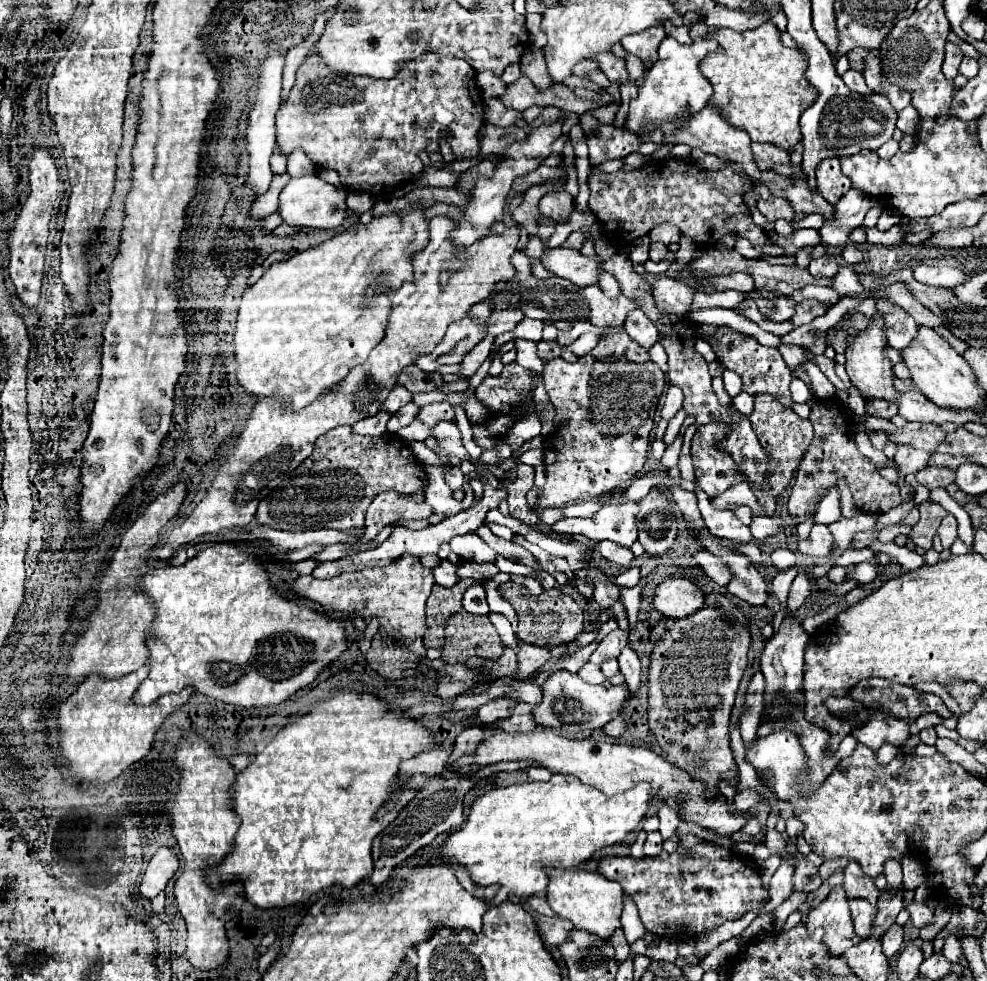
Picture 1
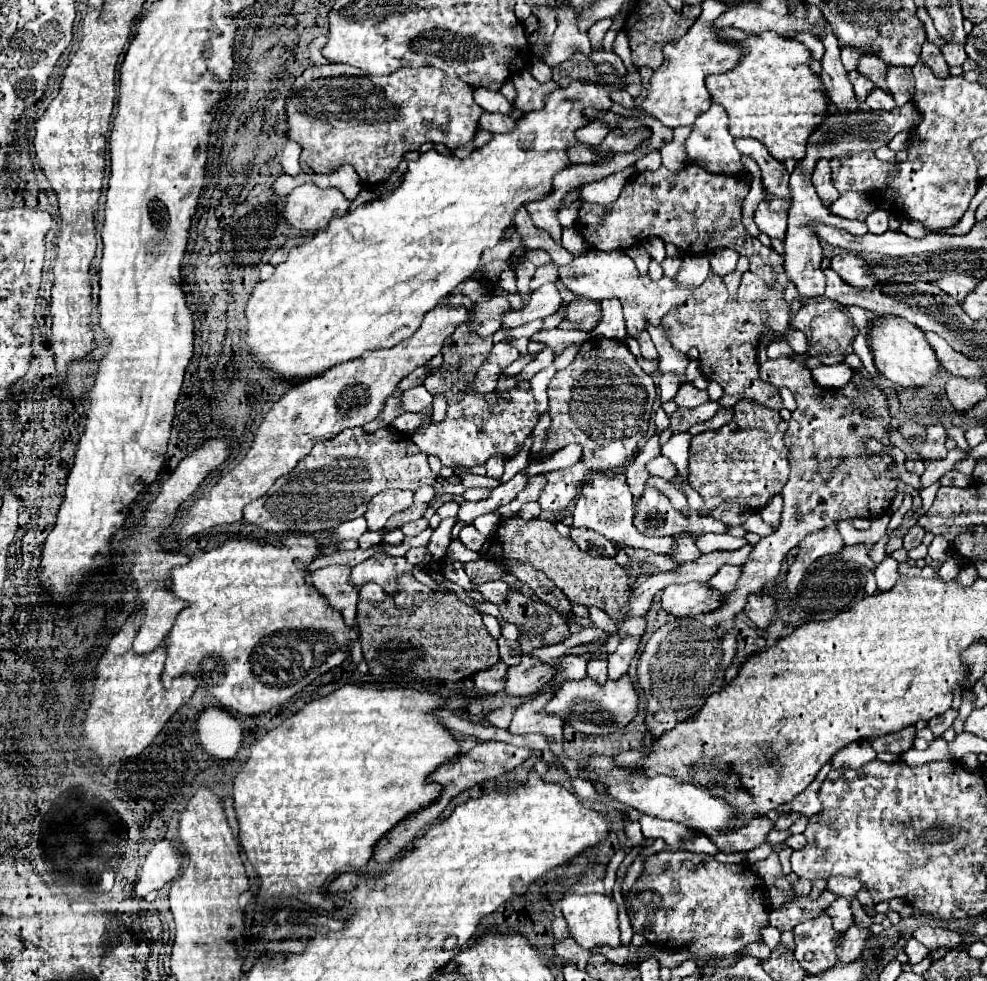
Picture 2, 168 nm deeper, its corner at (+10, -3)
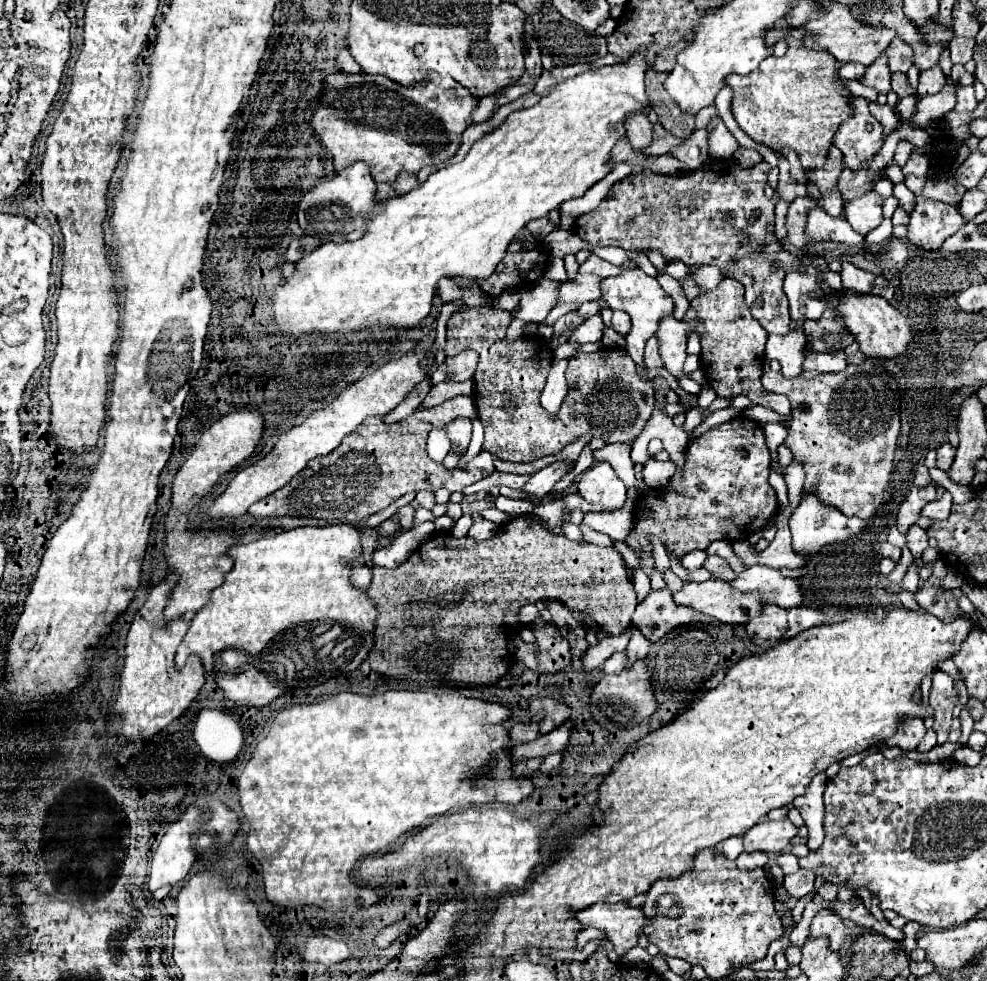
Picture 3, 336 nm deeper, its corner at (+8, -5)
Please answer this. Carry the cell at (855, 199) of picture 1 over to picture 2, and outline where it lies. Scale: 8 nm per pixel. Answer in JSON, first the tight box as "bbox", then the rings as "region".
{"bbox":[831,192,877,220],"region":[[[845,192],[831,204],[833,214],[841,218],[857,218],[857,220],[865,220],[875,208],[877,206],[871,200],[871,196],[857,194],[857,192]]]}

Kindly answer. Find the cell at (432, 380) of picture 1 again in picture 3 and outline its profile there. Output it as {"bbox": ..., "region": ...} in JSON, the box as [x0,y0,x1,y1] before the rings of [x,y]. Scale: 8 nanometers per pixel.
{"bbox":[431,350,477,386],"region":[[[465,350],[461,354],[457,354],[455,358],[447,358],[433,374],[431,374],[431,386],[445,382],[445,380],[455,380],[455,382],[463,382],[463,380],[471,380],[473,372],[477,368],[477,352],[473,350]]]}

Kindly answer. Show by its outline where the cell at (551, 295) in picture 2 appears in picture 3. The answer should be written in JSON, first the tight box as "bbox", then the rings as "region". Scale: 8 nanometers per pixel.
{"bbox":[555,274,601,304],"region":[[[577,274],[575,280],[567,280],[559,286],[555,304],[583,304],[589,300],[597,300],[601,278],[595,274]]]}

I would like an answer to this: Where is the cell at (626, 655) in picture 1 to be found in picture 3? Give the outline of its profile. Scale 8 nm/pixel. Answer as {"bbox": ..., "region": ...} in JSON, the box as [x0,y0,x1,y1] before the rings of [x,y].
{"bbox":[625,628,651,668],"region":[[[629,628],[629,636],[631,638],[629,638],[629,646],[625,650],[625,654],[627,654],[627,666],[625,668],[631,668],[637,660],[645,658],[649,652],[649,646],[651,646],[651,642],[637,628]]]}

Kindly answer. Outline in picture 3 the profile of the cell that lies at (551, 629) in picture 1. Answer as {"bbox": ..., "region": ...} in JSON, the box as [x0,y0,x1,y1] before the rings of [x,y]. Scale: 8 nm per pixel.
{"bbox":[529,622,571,674],"region":[[[551,622],[543,624],[529,624],[535,644],[537,644],[537,672],[539,674],[553,674],[571,664],[569,642],[565,636],[559,634],[557,626]]]}

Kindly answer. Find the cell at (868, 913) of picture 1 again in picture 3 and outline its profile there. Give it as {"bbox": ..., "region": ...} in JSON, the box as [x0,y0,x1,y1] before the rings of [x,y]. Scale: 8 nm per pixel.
{"bbox":[809,910,847,950],"region":[[[821,910],[813,922],[811,922],[811,930],[809,936],[819,936],[819,934],[827,934],[831,948],[839,950],[847,938],[847,928],[841,920],[841,916],[833,914],[831,910]]]}

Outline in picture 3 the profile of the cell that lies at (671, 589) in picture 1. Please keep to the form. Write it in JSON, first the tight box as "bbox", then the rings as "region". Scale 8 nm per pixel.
{"bbox":[673,580,763,624],"region":[[[725,580],[707,582],[685,582],[673,600],[695,612],[711,616],[723,624],[747,624],[753,616],[759,616],[763,604],[757,596],[745,596],[735,592]]]}

